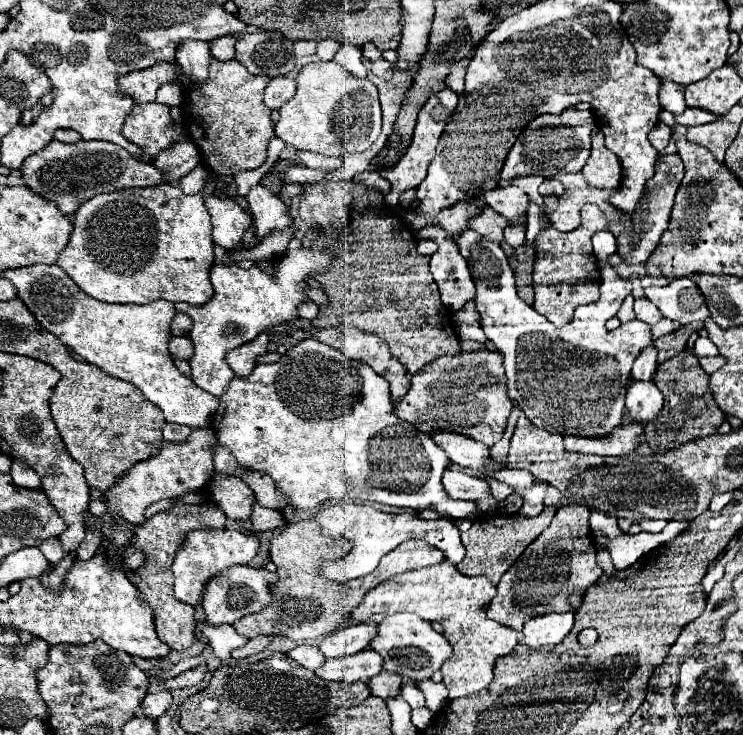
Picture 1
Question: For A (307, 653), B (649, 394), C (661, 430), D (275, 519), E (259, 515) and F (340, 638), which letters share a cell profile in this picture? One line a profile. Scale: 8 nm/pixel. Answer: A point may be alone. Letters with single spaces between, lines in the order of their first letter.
A
B
C
D E
F

